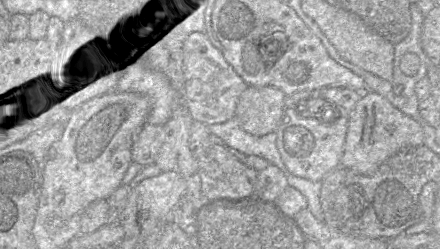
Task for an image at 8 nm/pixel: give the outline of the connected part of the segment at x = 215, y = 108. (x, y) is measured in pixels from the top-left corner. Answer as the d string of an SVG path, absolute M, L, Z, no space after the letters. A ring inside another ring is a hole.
M203 31L185 33L182 56L185 77L182 103L188 108L193 121L209 126L224 123L234 117L239 97L248 85L212 44L207 34Z

